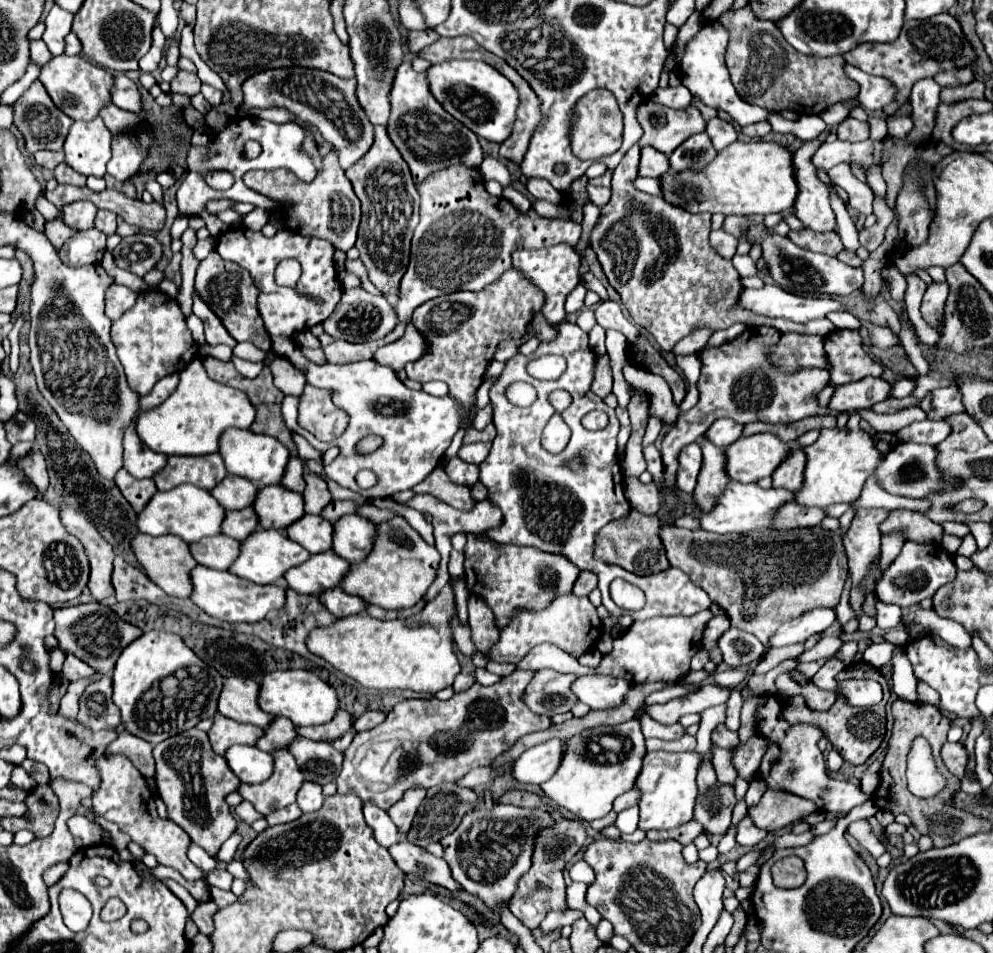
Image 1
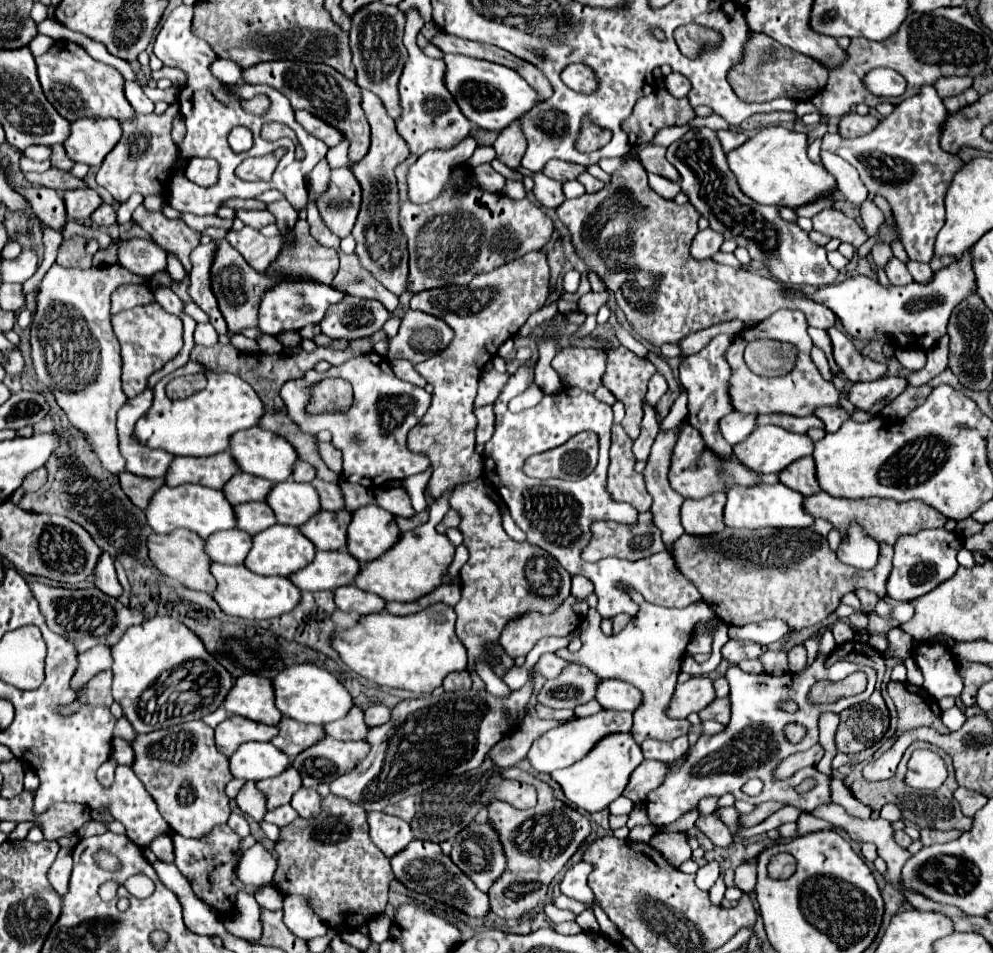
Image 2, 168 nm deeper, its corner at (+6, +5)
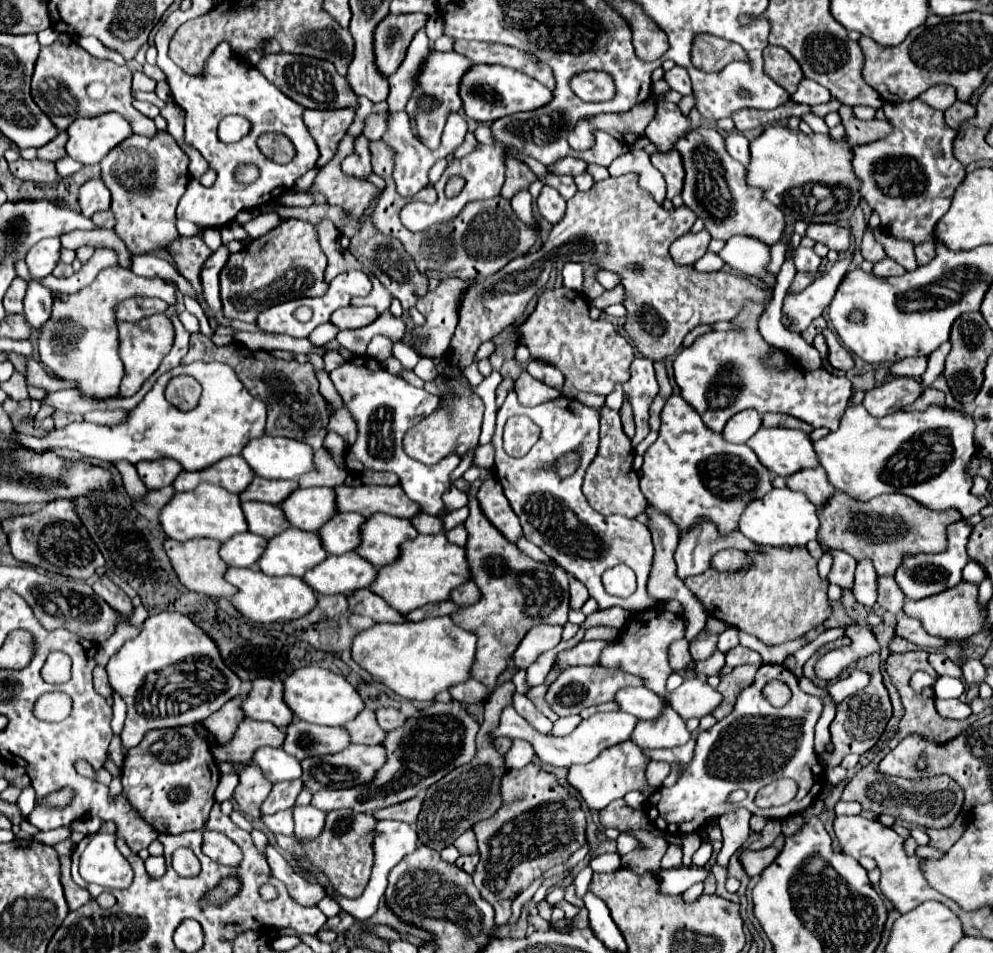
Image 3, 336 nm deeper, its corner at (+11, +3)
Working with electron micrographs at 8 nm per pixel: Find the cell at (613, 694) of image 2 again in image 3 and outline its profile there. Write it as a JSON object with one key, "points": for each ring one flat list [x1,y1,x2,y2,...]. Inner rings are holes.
{"points":[[621,688,615,702,621,706,621,710,637,716,639,720,655,720,669,706,667,700,661,700,661,696,647,688]]}

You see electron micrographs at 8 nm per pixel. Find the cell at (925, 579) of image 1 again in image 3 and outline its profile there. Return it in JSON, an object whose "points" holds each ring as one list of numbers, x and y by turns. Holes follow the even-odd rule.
{"points":[[967,520,953,522,947,530,949,548,945,552,941,552,941,554,917,554,917,556,909,556,903,560,903,564,899,566,899,570,895,574,895,580,909,600,921,600,921,598,939,594,939,592,949,590,961,582,961,572,963,572,965,564,971,562,971,558,967,554,967,540,969,540,971,532,973,532,973,526,967,524]]}

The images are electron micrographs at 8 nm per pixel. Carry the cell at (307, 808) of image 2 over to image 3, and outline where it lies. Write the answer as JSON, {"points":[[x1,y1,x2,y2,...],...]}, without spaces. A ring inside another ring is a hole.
{"points":[[295,806,295,838,297,840,313,840,321,834,325,826,325,812,309,806]]}

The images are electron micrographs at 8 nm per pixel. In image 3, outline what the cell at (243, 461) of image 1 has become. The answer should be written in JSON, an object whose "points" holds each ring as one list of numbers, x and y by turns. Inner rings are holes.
{"points":[[263,436,251,440,241,456,257,476,267,480,297,480,315,470,311,446,293,438]]}

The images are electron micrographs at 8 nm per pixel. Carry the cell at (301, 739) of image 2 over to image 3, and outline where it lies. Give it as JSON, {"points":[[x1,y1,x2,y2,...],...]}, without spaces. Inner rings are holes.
{"points":[[295,720,287,726,287,738,283,750,295,756,297,760,303,760,311,756,337,754,345,750,345,746,349,744,351,738,345,728,329,728]]}

